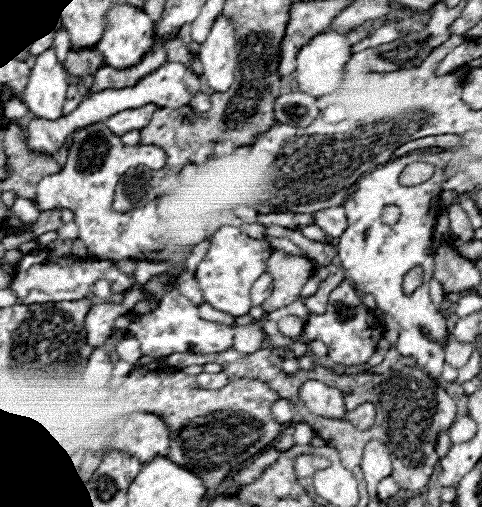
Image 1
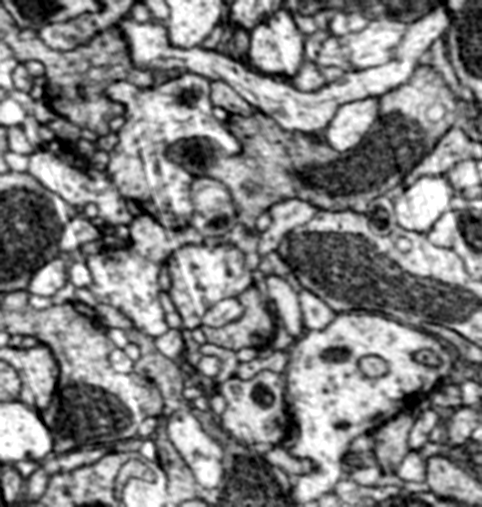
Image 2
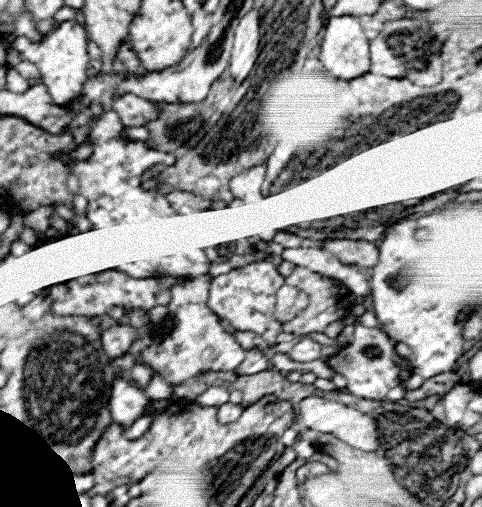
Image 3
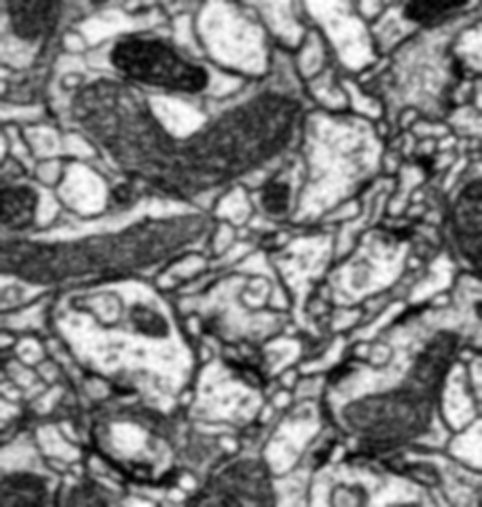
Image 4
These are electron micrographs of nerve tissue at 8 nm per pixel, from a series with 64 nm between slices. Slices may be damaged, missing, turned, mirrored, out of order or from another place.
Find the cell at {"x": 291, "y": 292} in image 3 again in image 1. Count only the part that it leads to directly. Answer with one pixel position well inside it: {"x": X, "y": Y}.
{"x": 262, "y": 287}

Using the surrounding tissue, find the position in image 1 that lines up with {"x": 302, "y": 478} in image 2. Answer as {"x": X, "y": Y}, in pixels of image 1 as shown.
{"x": 425, "y": 356}

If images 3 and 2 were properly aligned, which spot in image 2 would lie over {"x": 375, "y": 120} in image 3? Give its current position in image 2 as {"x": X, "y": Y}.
{"x": 405, "y": 278}

